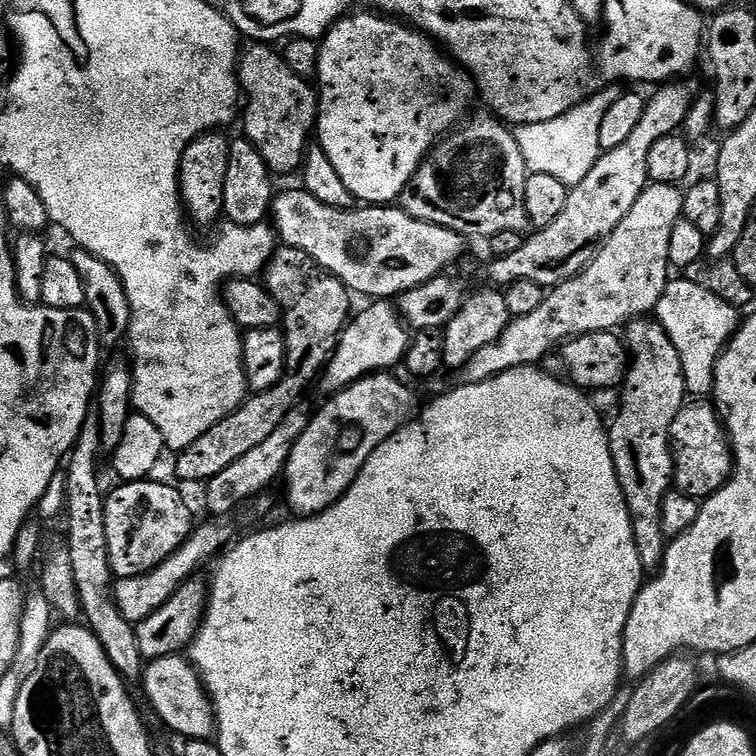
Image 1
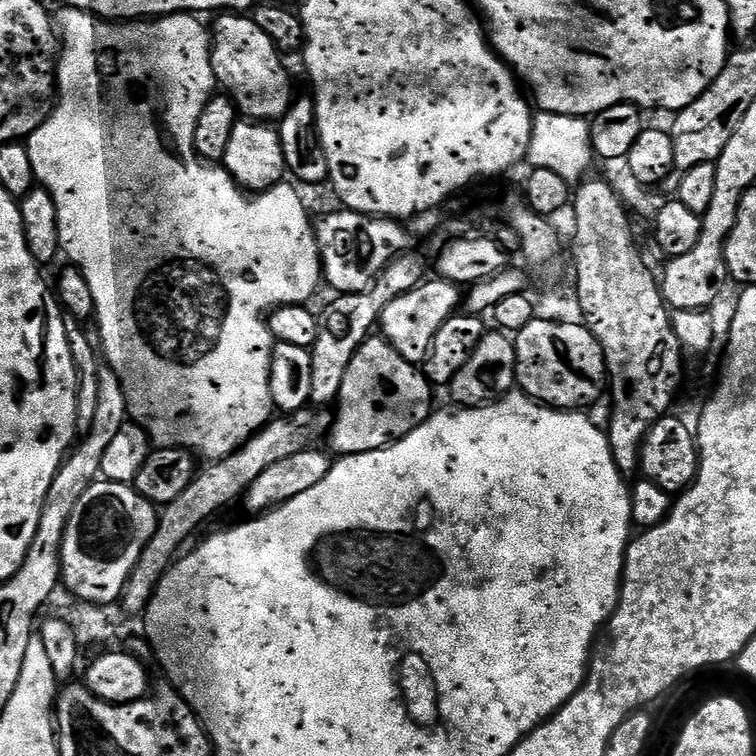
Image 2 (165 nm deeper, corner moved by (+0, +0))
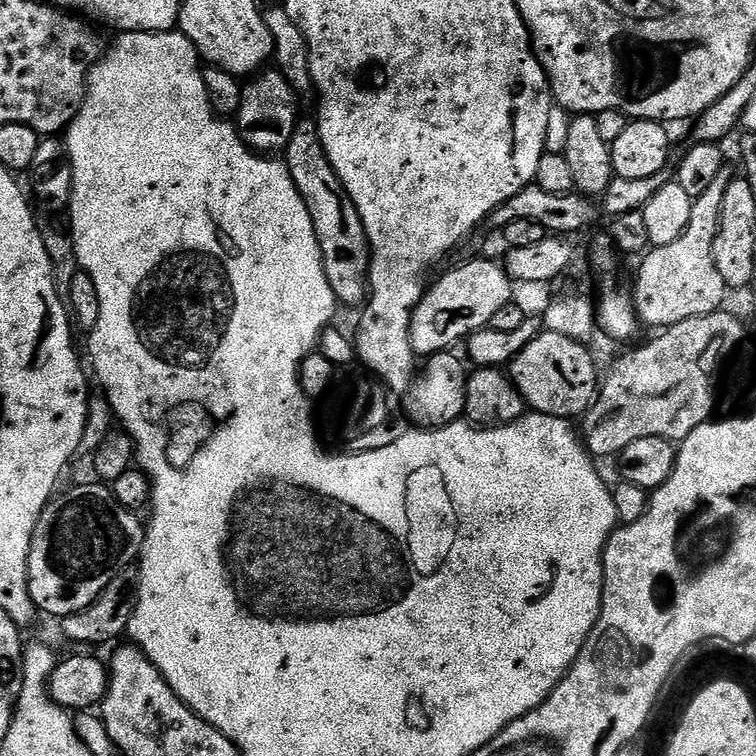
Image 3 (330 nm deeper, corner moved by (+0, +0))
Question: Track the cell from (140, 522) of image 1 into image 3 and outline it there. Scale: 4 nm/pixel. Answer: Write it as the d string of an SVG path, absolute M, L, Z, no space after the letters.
M95 482L96 484L80 484L77 488L72 488L69 492L61 491L59 494L53 495L52 499L48 501L48 505L42 510L42 514L38 518L38 522L34 526L34 534L30 542L30 558L28 559L28 589L30 596L36 603L37 609L41 613L44 612L48 616L56 616L55 618L63 618L70 614L78 614L82 610L86 610L86 606L90 606L98 598L98 594L102 594L106 590L106 586L110 586L110 582L114 582L114 578L121 575L125 570L137 563L140 549L144 546L146 539L146 528L139 520L137 513L131 508L122 506L118 502L118 498L114 498L111 487L104 482Z

